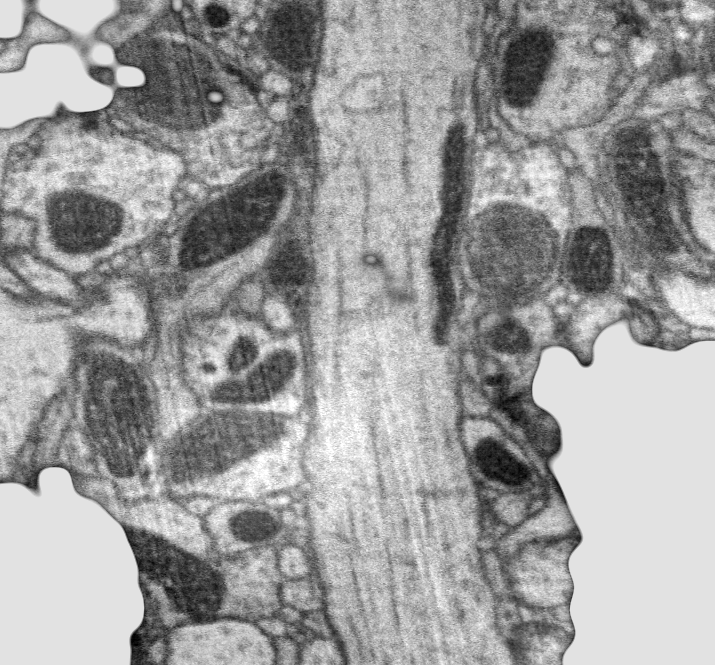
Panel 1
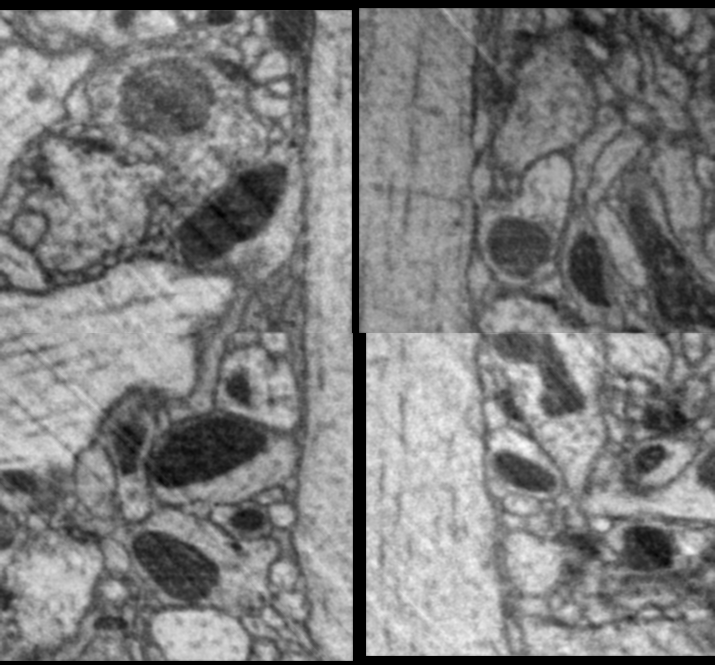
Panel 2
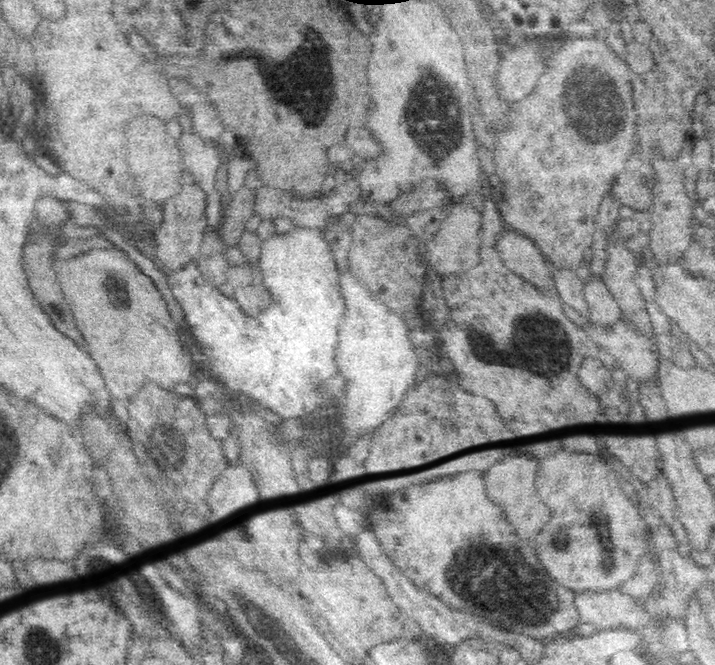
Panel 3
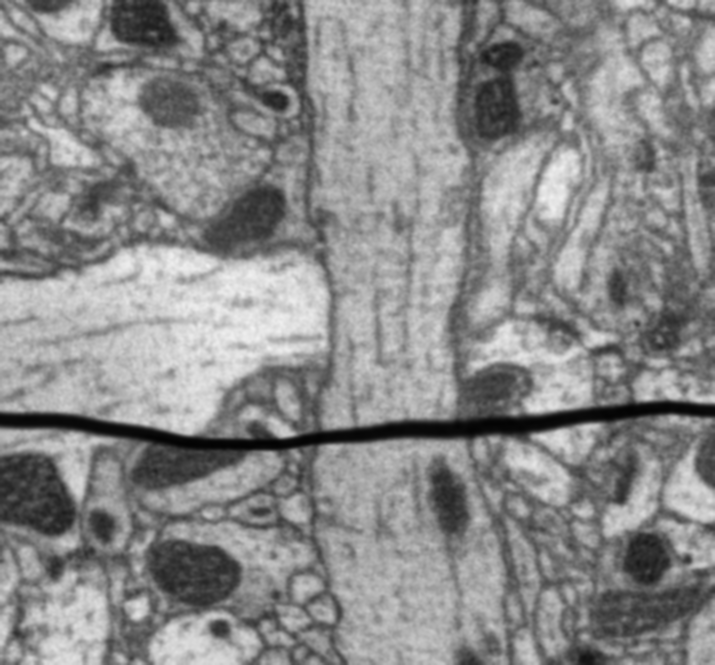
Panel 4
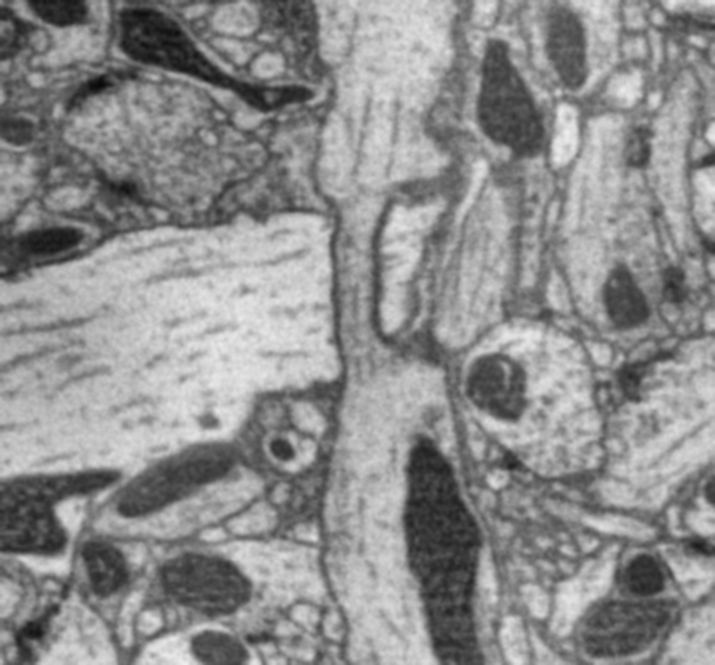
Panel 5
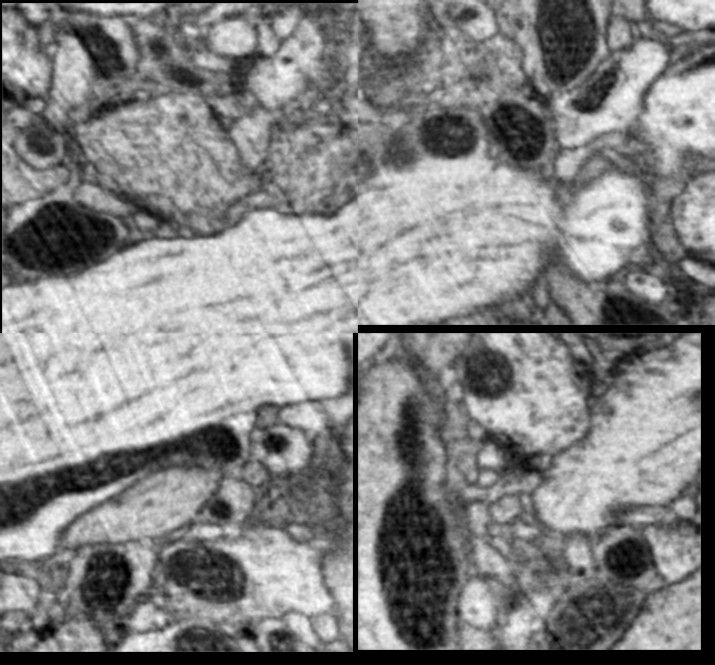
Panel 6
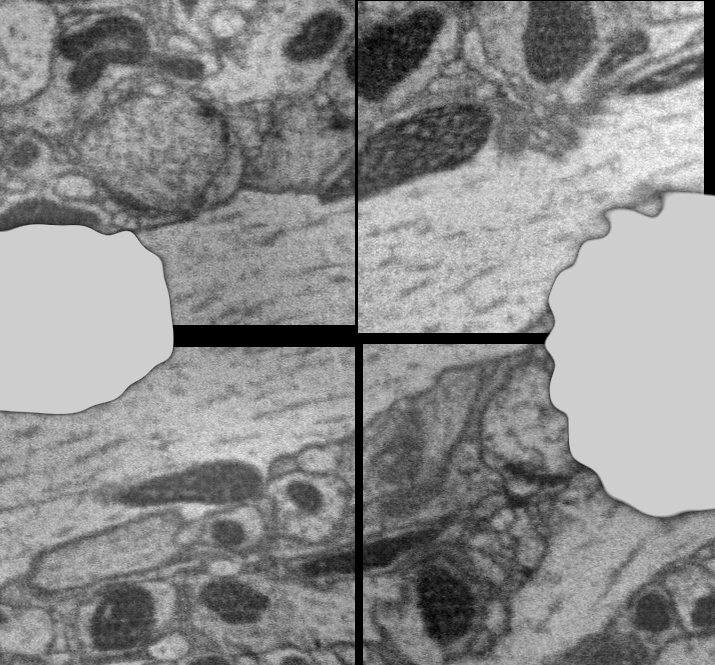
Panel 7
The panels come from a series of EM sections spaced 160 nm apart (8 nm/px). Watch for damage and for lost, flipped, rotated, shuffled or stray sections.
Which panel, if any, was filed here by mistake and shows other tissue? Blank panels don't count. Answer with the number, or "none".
3

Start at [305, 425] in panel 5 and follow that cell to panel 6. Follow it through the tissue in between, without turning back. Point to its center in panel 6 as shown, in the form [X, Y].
[309, 415]

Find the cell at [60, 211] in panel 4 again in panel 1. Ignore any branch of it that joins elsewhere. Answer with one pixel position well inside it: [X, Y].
[17, 231]

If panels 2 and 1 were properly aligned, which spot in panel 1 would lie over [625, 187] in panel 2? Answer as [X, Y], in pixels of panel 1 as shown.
[630, 177]

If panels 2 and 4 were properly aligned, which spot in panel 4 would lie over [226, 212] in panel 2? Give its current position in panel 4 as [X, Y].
[232, 223]

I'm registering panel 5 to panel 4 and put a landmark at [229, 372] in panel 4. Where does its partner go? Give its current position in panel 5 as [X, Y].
[228, 354]

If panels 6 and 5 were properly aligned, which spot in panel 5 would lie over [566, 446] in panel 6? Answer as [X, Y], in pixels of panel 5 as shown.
[575, 466]

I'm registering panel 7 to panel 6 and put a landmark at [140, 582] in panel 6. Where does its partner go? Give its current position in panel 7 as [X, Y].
[147, 606]

